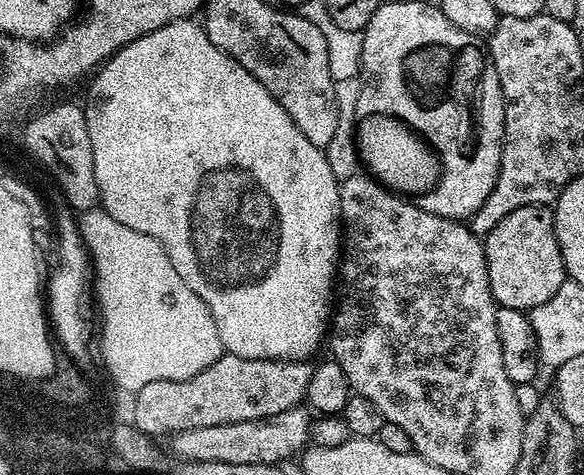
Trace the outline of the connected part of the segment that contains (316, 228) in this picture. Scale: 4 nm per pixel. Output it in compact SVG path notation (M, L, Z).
M193 18L177 19L124 45L97 68L94 77L90 83L90 92L86 95L84 110L88 137L92 137L101 210L116 217L120 225L128 225L128 229L136 229L136 233L144 233L160 241L164 253L168 253L168 261L172 261L172 269L176 269L184 285L188 285L188 289L192 289L192 293L196 293L196 297L208 305L212 321L216 321L222 346L229 354L249 359L309 360L310 354L321 343L323 346L328 335L332 300L336 295L336 264L340 259L340 180L333 175L325 150L312 145L312 141L308 141L308 137L296 129L292 117L284 113L272 93L268 93L268 89L264 89L264 85L260 85L260 81L256 81L256 77L252 77L244 65L212 45L201 22Z

